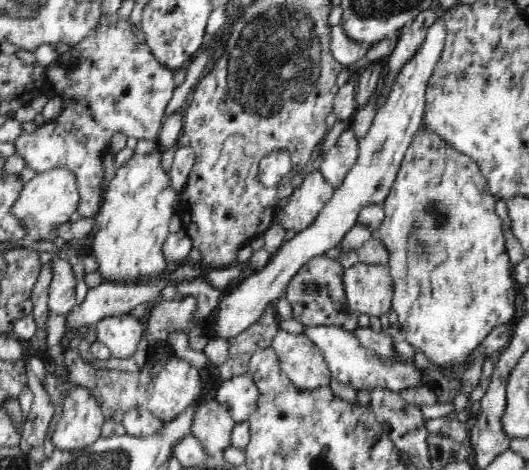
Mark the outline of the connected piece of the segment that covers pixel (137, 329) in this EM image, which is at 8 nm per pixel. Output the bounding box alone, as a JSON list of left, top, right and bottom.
[95,313,145,358]

